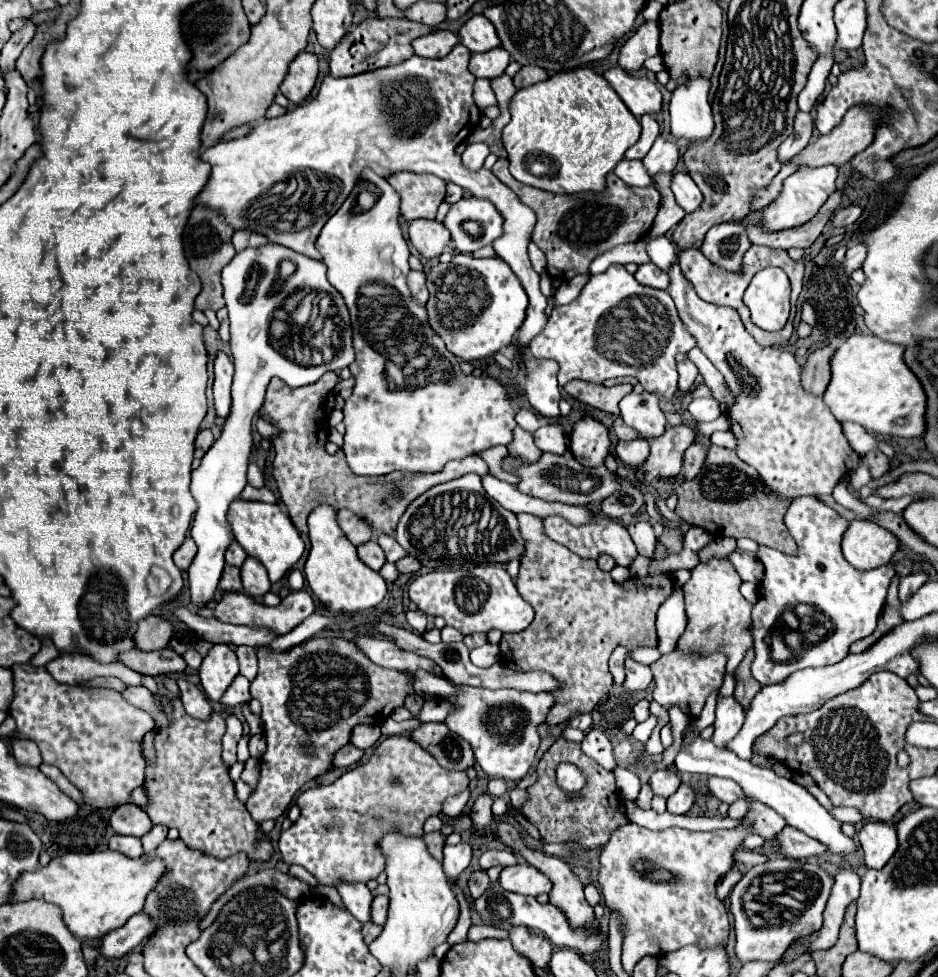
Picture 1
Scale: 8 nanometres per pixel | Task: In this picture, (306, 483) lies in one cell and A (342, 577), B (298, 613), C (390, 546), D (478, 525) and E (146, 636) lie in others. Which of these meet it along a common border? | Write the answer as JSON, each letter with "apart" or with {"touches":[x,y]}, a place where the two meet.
{"A":{"touches":[313,511]},"B":"apart","C":{"touches":[386,533]},"D":{"touches":[428,489]},"E":"apart"}

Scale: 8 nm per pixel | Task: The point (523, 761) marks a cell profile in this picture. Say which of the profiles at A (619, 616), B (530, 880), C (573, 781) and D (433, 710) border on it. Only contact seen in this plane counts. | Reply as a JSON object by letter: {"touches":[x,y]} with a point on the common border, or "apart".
{"A":{"touches":[551,707]},"B":"apart","C":"apart","D":{"touches":[449,709]}}

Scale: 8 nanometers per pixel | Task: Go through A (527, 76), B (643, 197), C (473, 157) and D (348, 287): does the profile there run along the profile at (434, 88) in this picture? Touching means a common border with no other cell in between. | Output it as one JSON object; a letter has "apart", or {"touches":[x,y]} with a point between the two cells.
{"A":"apart","B":{"touches":[518,199]},"C":{"touches":[467,167]},"D":{"touches":[342,204]}}

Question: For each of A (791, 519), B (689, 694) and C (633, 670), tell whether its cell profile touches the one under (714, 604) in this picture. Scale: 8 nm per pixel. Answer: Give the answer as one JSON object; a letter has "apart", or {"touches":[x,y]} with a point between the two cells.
{"A":{"touches":[753,638]},"B":{"touches":[706,655]},"C":"apart"}

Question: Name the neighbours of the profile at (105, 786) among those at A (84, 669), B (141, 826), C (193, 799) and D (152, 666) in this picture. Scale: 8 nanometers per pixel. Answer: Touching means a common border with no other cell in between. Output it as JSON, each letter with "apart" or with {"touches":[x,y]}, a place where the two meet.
{"A":{"touches":[59,681]},"B":{"touches":[122,804]},"C":{"touches":[144,772]},"D":"apart"}

